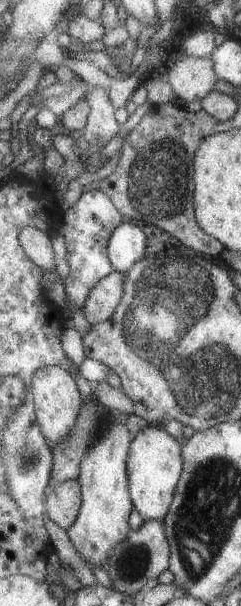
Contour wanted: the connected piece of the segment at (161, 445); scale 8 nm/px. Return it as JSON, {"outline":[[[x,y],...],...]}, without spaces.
{"outline":[[[147,424],[134,437],[127,464],[128,483],[134,507],[144,519],[162,519],[170,512],[185,467],[183,447],[163,426]]]}

